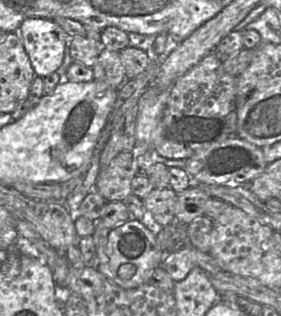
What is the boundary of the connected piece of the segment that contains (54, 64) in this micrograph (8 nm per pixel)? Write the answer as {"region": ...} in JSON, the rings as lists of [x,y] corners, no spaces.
{"region":[[[26,18],[19,26],[31,66],[41,78],[57,72],[63,62],[67,33],[53,19]]]}

